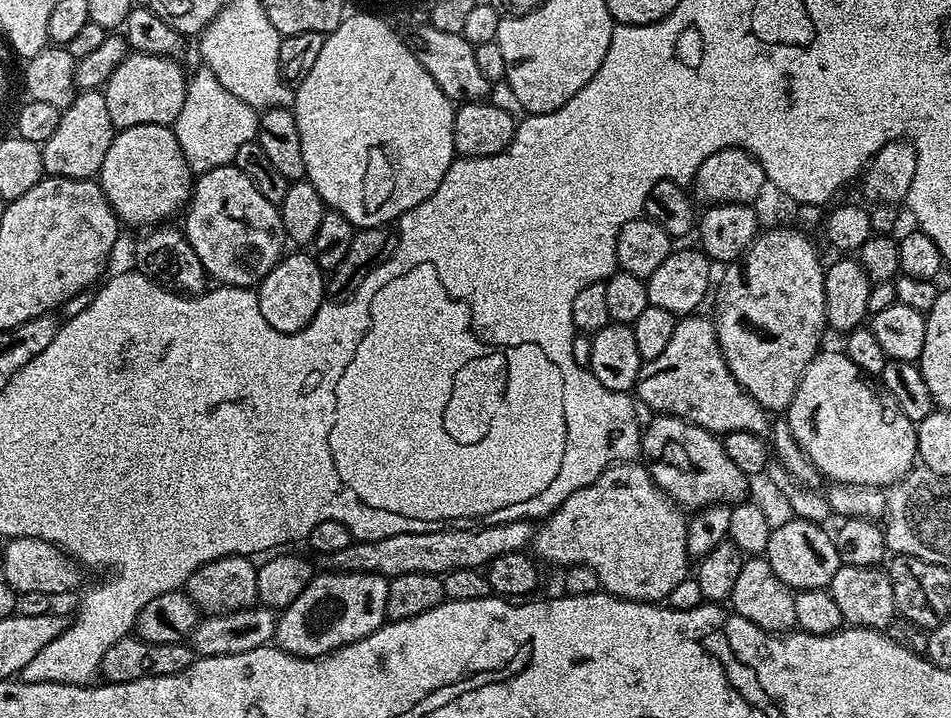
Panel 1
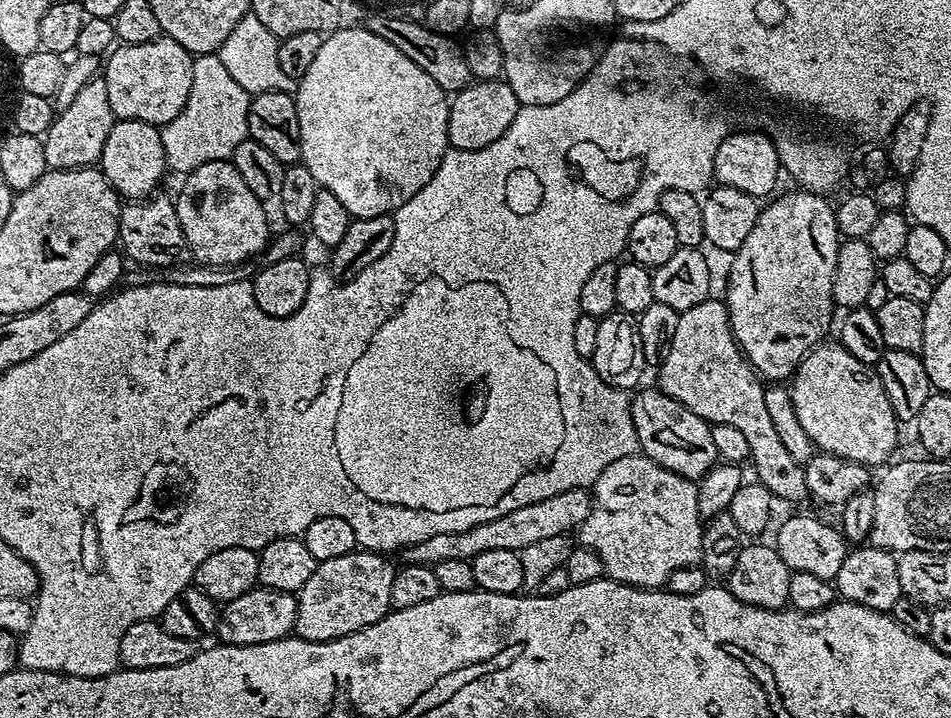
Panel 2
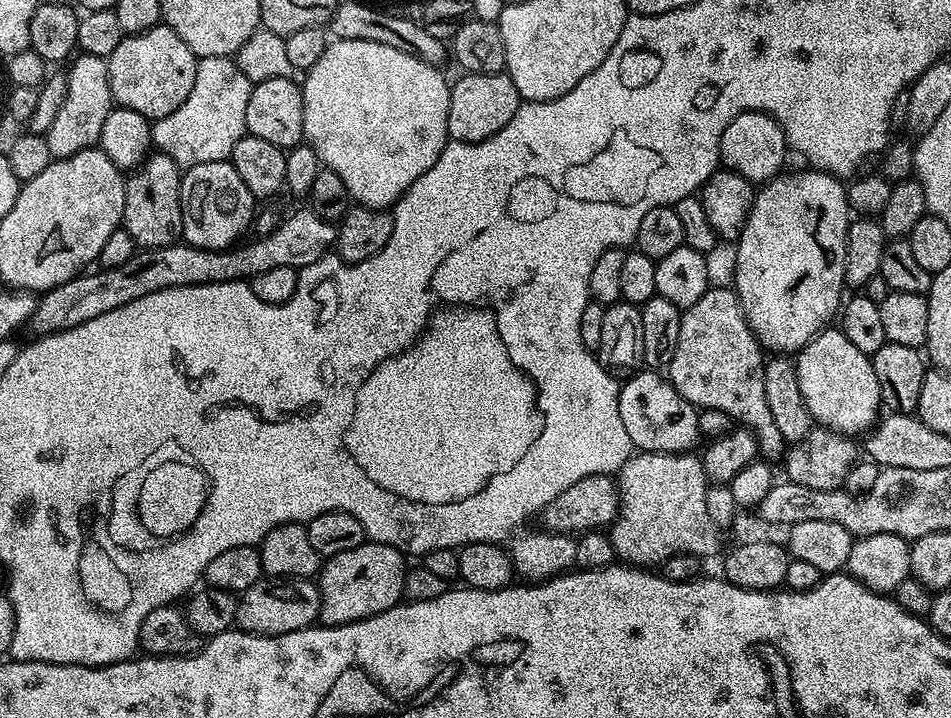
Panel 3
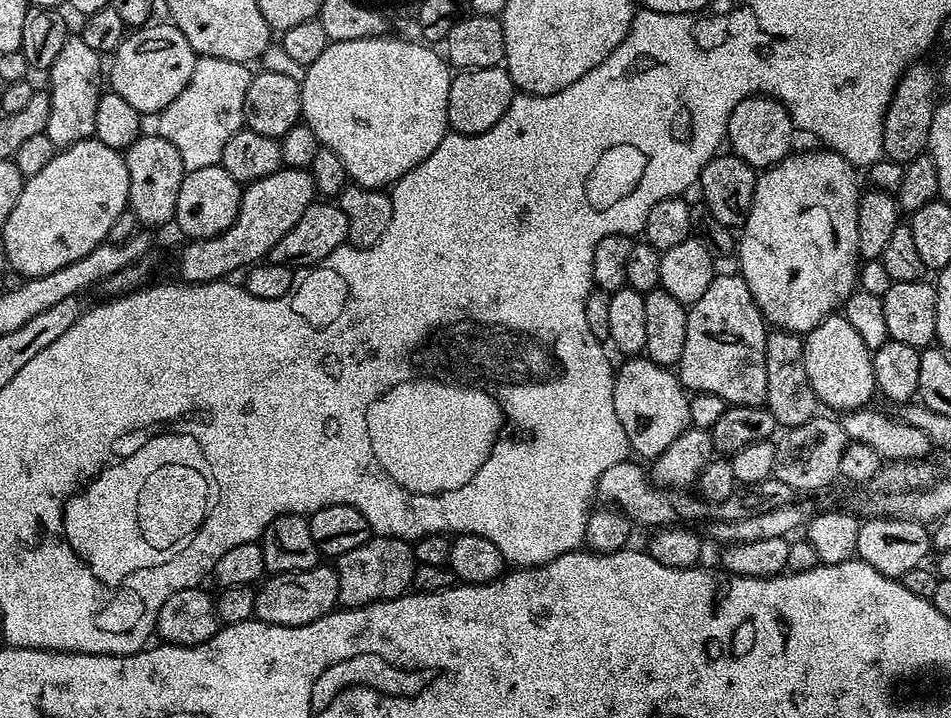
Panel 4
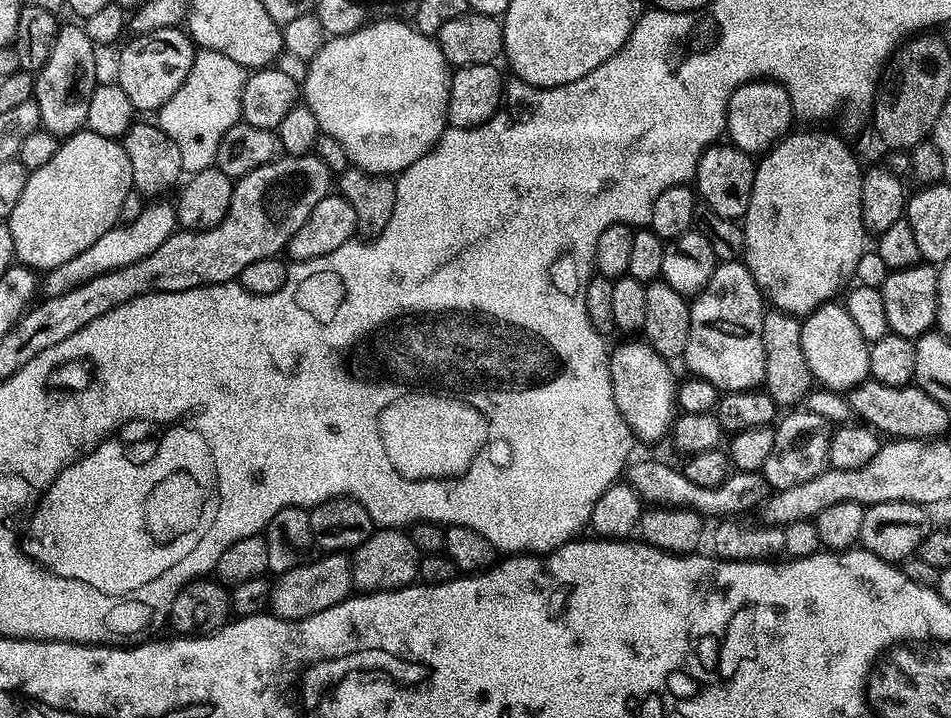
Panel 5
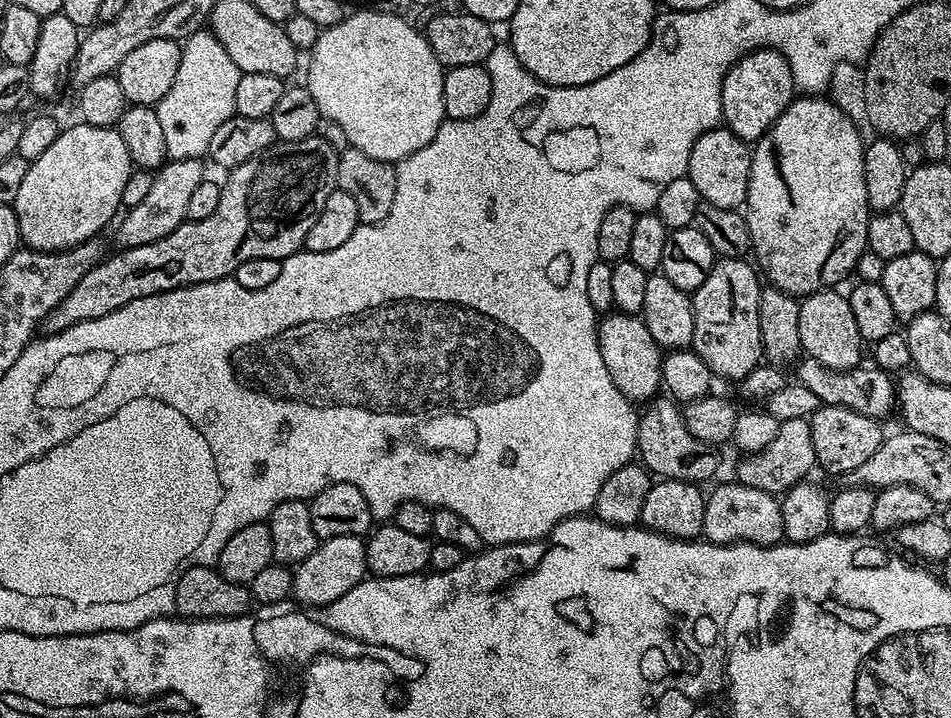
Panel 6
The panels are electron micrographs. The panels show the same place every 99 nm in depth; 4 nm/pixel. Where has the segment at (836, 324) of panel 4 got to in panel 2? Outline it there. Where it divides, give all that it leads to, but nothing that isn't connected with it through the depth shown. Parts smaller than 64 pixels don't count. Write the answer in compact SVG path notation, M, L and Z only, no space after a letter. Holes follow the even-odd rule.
M828 343L817 344L791 377L790 391L798 420L819 451L865 466L883 465L896 448L898 419L891 400L875 367L858 361L841 343Z

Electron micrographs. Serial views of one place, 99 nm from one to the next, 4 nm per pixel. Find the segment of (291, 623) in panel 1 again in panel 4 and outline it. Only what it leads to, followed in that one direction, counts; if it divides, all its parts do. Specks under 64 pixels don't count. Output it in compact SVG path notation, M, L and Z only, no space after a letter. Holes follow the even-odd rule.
M373 535L372 539L358 546L358 550L346 550L346 554L335 557L340 604L344 608L361 608L405 595L412 588L416 565L416 554L409 541Z

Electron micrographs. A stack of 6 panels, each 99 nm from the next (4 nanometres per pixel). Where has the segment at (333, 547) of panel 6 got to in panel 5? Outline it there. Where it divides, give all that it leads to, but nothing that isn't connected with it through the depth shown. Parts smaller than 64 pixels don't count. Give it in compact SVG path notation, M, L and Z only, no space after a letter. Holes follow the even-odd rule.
M329 552L318 556L275 577L270 601L271 611L275 615L283 620L310 618L314 614L322 614L322 610L330 610L330 606L338 606L338 602L353 595L351 559L343 552Z

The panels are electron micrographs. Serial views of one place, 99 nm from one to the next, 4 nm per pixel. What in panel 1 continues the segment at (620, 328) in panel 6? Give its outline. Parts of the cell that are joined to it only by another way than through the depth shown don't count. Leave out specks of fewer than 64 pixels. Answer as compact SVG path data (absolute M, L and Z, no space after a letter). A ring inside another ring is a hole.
M656 414L640 441L643 463L652 481L681 509L703 510L709 504L731 505L745 499L748 479L727 456L723 443L711 432L676 416Z

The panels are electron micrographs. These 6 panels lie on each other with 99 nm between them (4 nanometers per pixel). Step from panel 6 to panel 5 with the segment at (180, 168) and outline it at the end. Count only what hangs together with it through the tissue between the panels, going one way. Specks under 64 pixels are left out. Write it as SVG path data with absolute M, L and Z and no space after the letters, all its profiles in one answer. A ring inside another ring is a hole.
M156 198L145 203L142 214L138 214L134 222L117 223L115 228L106 230L106 234L98 238L98 242L86 246L82 254L74 254L70 262L62 262L62 266L49 269L45 273L45 280L44 277L42 280L43 289L44 286L46 288L45 293L51 296L68 293L92 278L100 277L104 273L109 273L110 270L118 270L122 266L130 266L130 262L138 262L154 254L154 250L158 250L158 246L162 246L166 238L170 238L178 231L176 205L172 200L164 199L166 198Z

